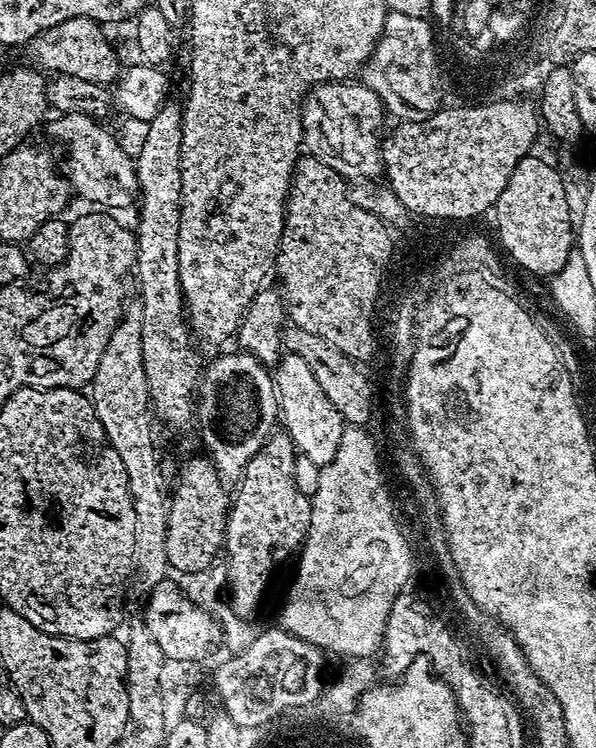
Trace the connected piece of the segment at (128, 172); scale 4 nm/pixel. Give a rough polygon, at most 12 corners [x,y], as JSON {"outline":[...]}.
{"outline":[[81,112],[55,117],[71,191],[104,210],[137,203],[136,161]]}

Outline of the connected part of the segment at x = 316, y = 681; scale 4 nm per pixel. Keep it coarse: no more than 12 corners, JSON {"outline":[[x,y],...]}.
{"outline":[[220,614],[230,657],[214,674],[224,709],[253,730],[318,701],[323,649],[279,626],[242,646]]}

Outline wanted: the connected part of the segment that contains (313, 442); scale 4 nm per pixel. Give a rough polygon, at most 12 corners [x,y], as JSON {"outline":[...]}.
{"outline":[[305,359],[274,370],[282,428],[317,466],[346,427]]}

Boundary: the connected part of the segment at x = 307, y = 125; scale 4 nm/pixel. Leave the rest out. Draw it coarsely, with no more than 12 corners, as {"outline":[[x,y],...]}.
{"outline":[[363,82],[317,84],[303,147],[348,182],[384,172],[386,109]]}

